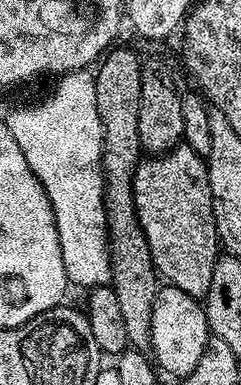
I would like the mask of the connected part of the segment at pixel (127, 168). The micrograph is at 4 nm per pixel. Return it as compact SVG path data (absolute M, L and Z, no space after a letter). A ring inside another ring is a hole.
M116 48L106 52L95 68L95 102L103 130L101 168L105 172L105 221L109 227L109 261L113 267L111 286L115 290L115 298L119 298L129 348L148 353L153 347L151 310L159 291L159 277L147 246L147 238L139 226L133 201L133 175L143 159L139 142L139 94L143 60L129 48Z

